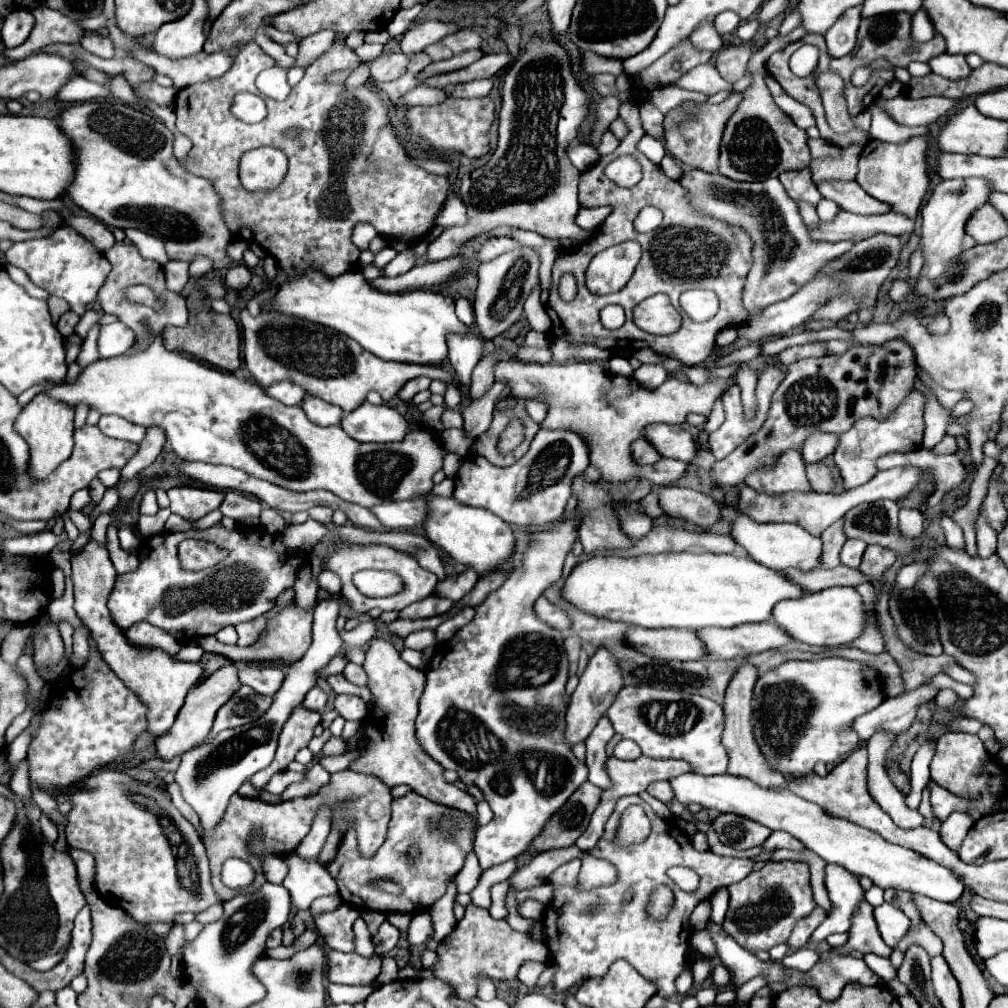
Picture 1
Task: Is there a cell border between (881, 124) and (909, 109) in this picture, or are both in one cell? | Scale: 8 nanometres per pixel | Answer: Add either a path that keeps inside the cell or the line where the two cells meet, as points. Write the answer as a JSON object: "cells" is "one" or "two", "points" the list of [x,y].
{"cells":"two","points":[[875,103],[888,116],[890,116],[890,118],[892,118],[894,122],[901,124],[903,127],[929,127]]}

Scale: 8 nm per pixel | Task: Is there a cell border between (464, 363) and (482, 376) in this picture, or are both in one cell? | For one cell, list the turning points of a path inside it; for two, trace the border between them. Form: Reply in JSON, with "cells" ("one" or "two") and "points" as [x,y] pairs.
{"cells":"two","points":[[467,389],[470,387],[471,375],[474,371],[474,368],[476,367],[476,364],[478,364],[479,359],[482,359],[483,355],[486,353]]}

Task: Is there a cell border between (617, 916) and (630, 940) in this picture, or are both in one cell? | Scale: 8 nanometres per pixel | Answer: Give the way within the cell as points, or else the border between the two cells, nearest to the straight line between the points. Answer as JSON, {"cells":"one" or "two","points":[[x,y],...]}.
{"cells":"one","points":[[614,930]]}

